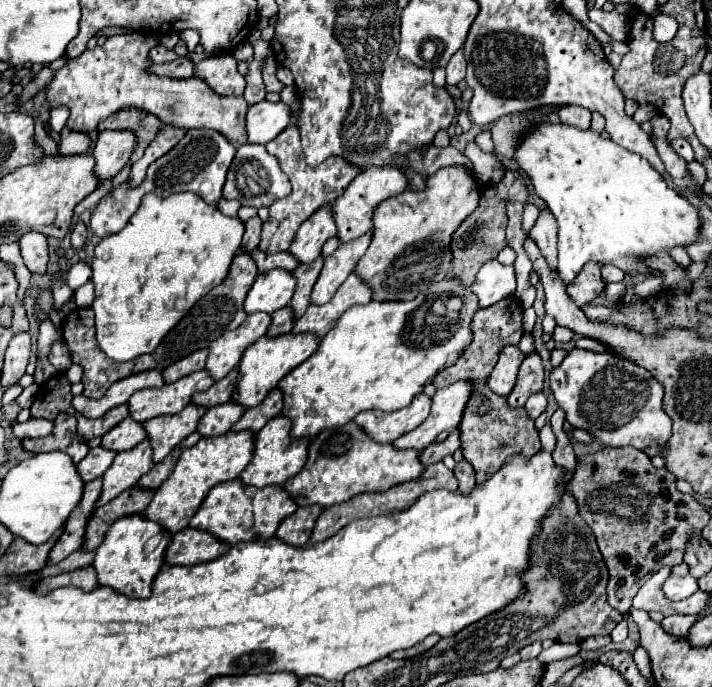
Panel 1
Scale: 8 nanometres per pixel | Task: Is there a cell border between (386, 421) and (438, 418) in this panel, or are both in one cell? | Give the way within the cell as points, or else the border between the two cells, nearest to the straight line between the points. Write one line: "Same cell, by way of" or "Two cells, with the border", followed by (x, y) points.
Two cells, with the border (393, 443), (400, 436), (411, 432), (426, 420), (431, 410), (432, 399)

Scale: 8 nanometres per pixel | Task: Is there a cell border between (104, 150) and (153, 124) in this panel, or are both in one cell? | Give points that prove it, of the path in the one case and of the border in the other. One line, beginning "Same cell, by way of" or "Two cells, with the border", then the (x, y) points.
Two cells, with the border (100, 131), (130, 131), (135, 136), (135, 146), (127, 164)

